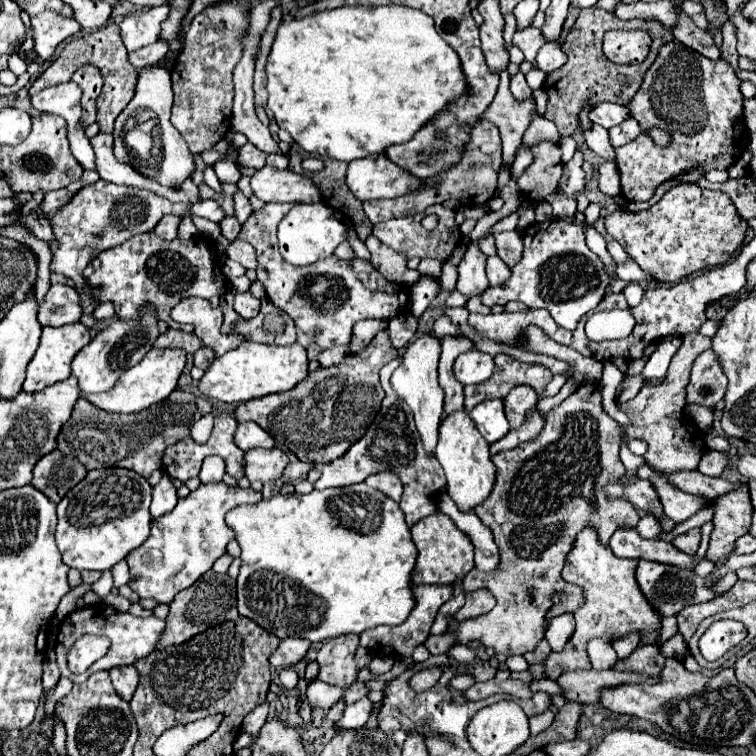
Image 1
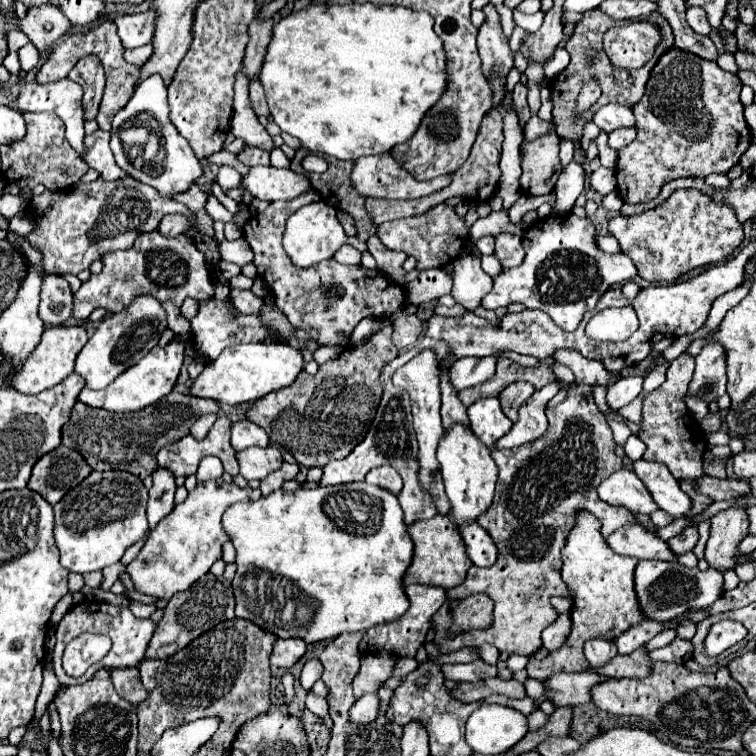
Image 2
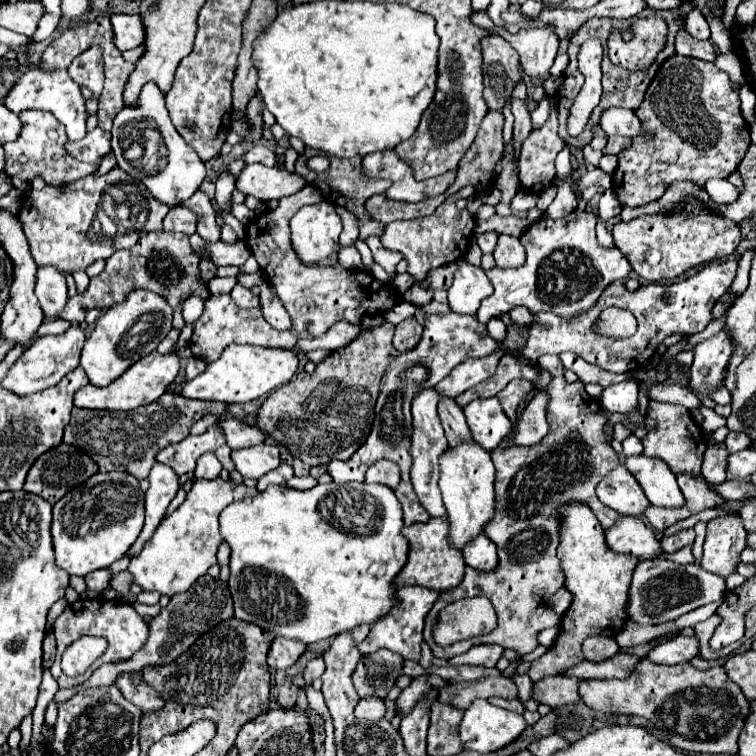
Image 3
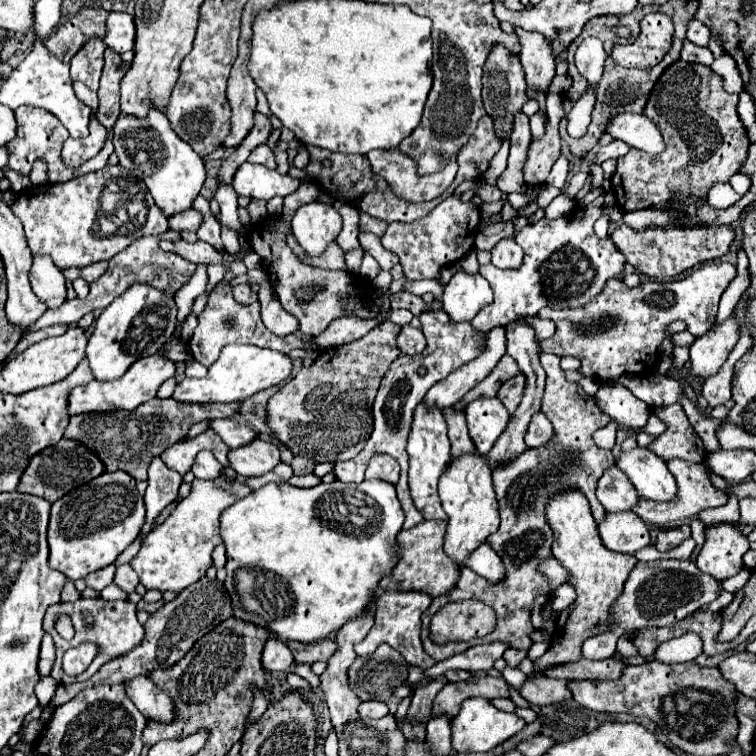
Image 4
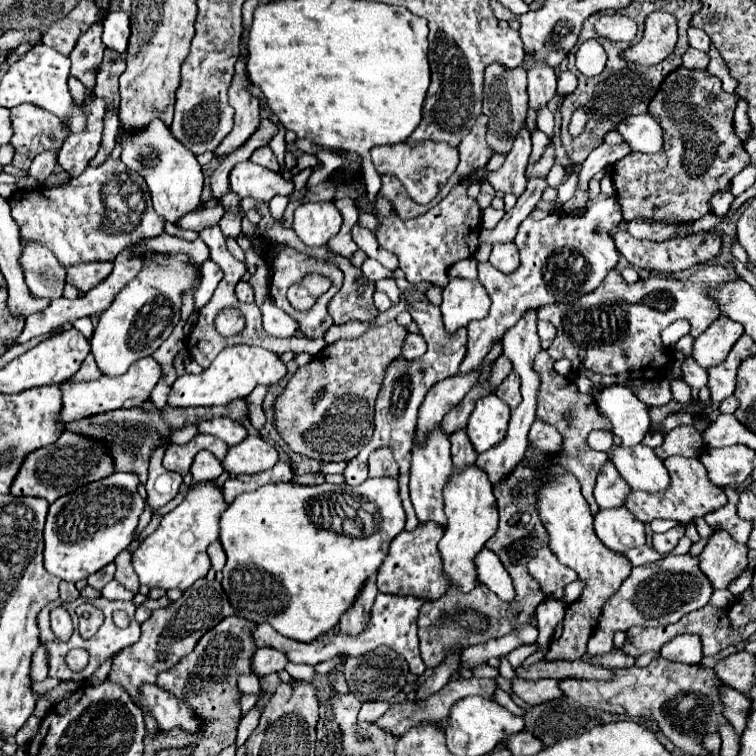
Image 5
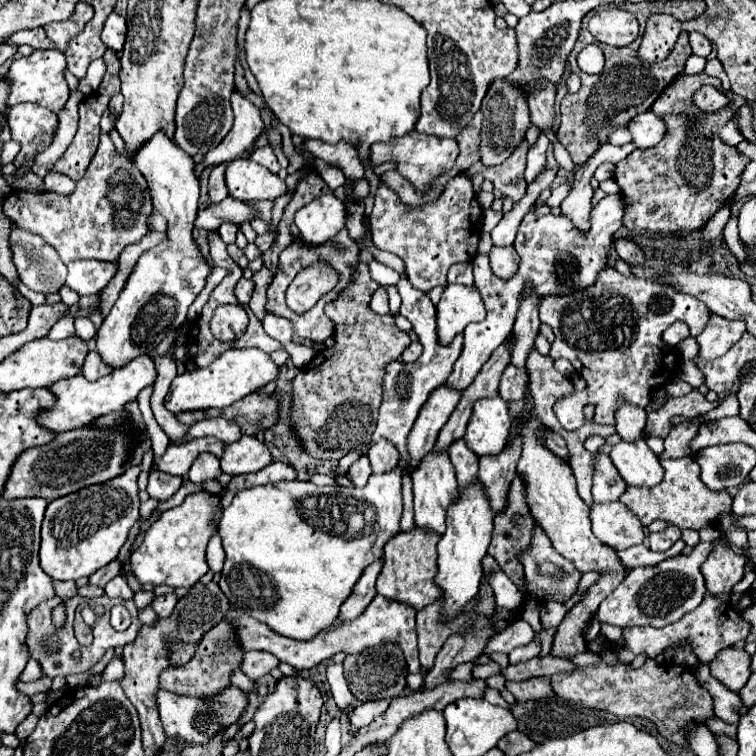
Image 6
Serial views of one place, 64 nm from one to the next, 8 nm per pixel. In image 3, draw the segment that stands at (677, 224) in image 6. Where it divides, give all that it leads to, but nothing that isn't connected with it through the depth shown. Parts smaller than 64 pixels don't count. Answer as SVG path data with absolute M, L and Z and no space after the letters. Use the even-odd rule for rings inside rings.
M680 54L670 56L656 72L656 78L648 86L644 102L636 110L636 116L640 122L644 122L646 134L618 154L618 168L612 174L612 188L618 194L620 204L644 206L652 200L658 200L668 184L676 180L694 180L704 186L708 178L728 178L742 162L750 144L748 124L740 112L738 92L740 86L732 84L732 80L728 80L728 76L724 76L724 72L720 72L714 62L686 58Z

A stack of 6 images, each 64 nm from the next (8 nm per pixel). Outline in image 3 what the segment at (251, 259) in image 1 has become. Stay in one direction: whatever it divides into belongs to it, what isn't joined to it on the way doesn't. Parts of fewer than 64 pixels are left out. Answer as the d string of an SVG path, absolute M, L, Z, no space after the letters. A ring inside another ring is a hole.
M218 240L214 244L208 244L206 252L216 266L242 266L252 256L252 252L244 240L238 240L234 244Z

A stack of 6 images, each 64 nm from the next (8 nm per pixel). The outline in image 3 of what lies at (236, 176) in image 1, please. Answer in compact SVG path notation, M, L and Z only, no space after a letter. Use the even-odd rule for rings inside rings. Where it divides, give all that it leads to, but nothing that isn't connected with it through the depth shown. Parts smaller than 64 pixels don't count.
M228 170L222 172L218 176L218 182L216 182L216 202L218 202L220 208L226 208L228 206L234 188L236 188L236 176L230 174Z

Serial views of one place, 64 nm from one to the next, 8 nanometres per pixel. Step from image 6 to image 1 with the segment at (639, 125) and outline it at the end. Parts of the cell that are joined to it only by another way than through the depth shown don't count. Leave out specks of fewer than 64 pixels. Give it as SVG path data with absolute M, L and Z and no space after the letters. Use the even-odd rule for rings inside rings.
M602 102L598 106L594 106L588 114L588 118L594 122L594 124L600 124L604 128L612 128L616 124L620 124L624 118L628 116L628 110L626 106L620 106L620 104L612 104L612 102Z

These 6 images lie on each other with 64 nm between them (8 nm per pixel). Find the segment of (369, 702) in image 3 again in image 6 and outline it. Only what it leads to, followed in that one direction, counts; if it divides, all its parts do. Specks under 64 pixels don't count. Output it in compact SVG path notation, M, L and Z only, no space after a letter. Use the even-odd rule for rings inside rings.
M372 700L372 702L364 702L364 704L360 704L354 712L352 712L352 716L350 716L350 722L354 724L354 726L368 726L376 716L380 716L386 708L388 708L388 700Z

